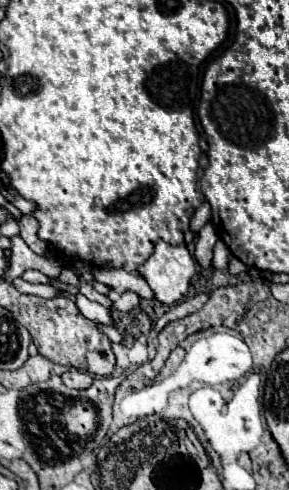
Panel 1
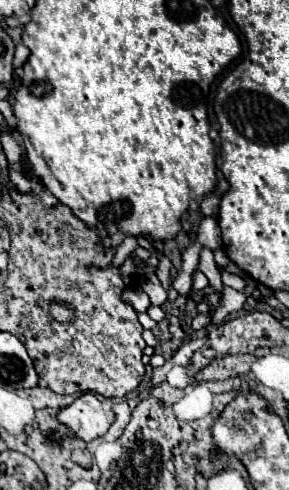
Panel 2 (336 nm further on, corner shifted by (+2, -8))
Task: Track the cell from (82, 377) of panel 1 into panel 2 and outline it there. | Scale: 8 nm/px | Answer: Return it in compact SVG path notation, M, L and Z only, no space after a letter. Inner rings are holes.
M82 394L70 406L58 412L58 422L84 442L96 440L108 432L114 422L114 412L96 394Z

